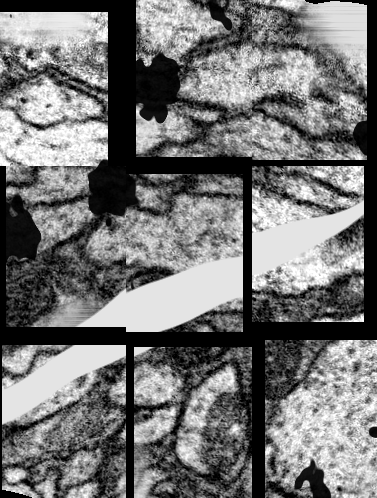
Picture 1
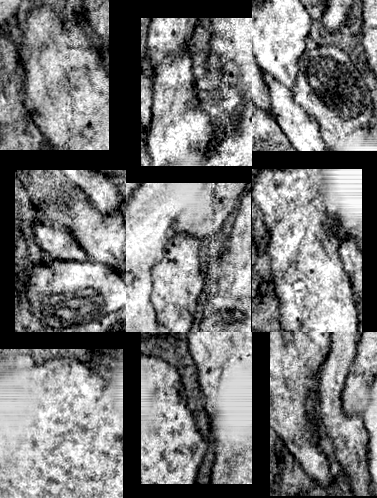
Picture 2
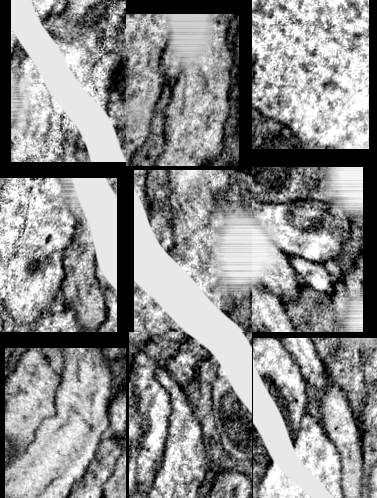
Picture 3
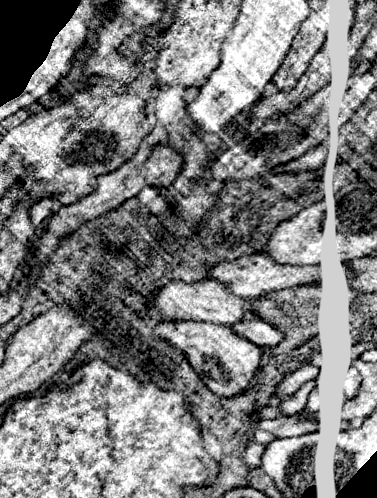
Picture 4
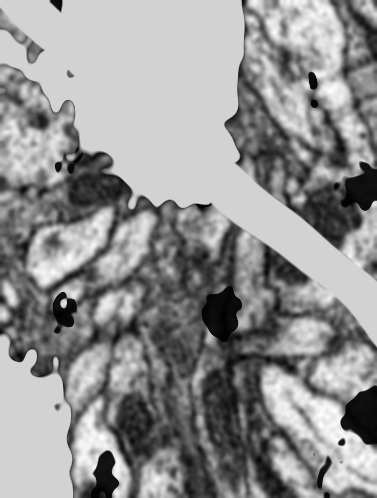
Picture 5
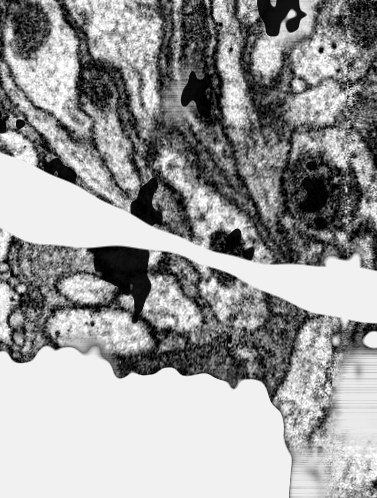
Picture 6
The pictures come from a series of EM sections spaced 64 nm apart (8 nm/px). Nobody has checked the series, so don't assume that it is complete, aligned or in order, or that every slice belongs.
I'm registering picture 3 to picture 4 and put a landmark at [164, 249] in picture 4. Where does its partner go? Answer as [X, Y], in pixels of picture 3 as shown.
[206, 241]

